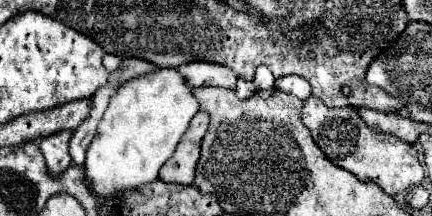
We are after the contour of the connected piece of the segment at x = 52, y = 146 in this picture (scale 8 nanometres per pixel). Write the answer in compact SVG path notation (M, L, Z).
M58 131L54 135L40 139L40 149L46 157L46 165L52 175L60 175L72 163L70 153L68 153L70 137L72 137L72 131Z

